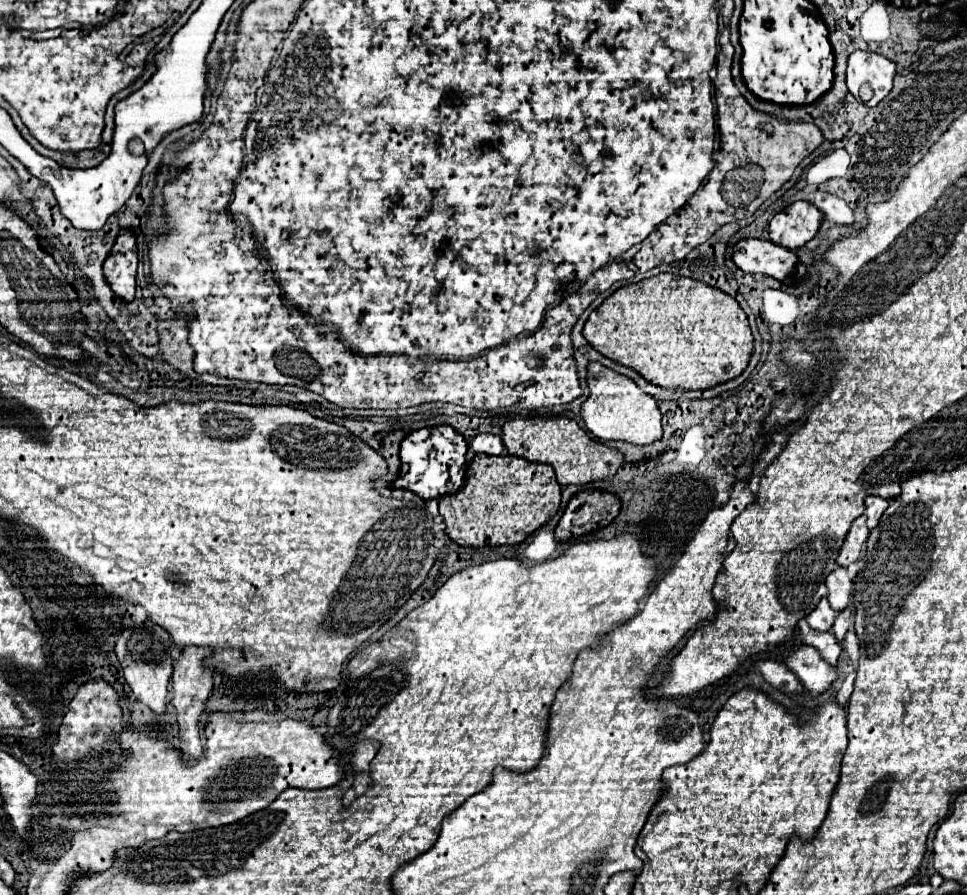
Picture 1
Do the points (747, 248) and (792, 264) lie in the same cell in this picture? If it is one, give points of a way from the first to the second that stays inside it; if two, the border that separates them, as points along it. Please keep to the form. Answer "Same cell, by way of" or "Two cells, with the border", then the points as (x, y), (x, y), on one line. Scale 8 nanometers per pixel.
Same cell, by way of (764, 260), (786, 268)

